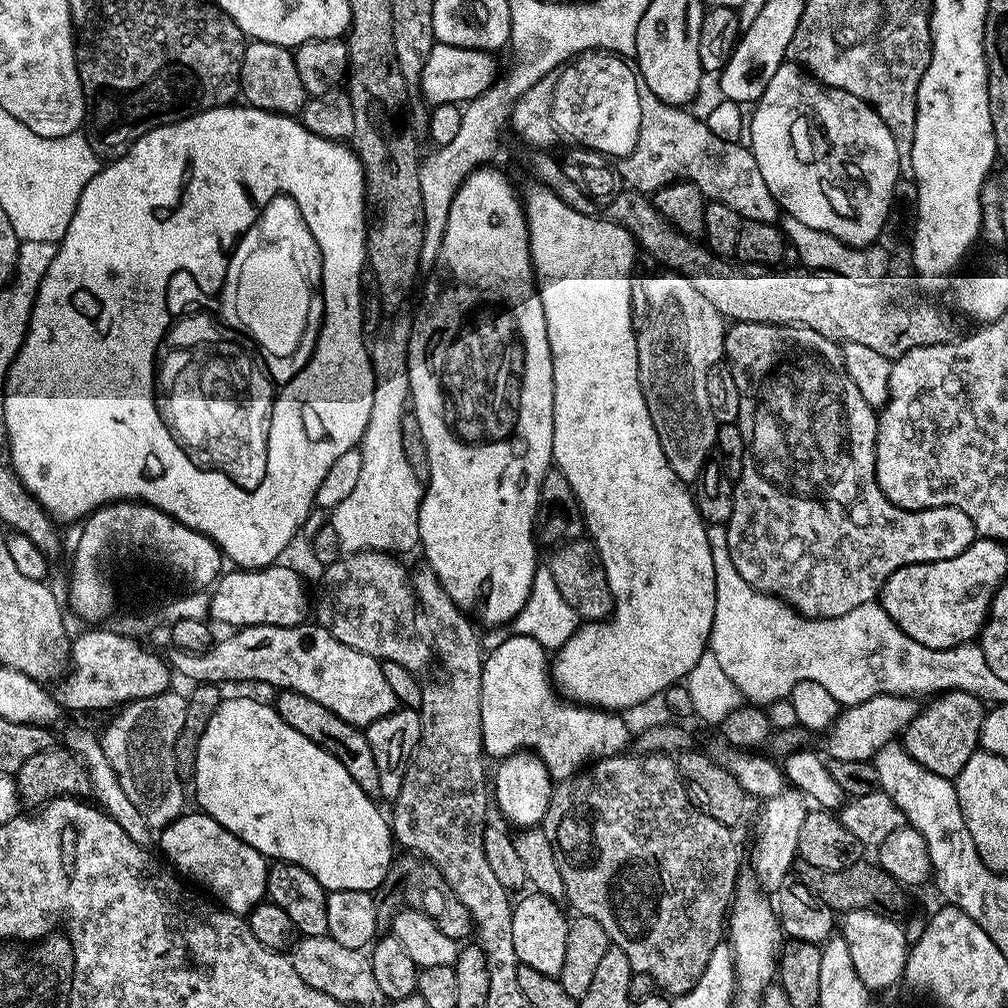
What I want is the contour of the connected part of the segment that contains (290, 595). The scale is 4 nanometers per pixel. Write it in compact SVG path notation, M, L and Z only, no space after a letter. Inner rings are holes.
M268 565L259 569L236 568L231 571L225 571L213 585L209 617L214 622L241 628L250 625L294 626L307 621L312 606L310 594L308 596L306 592L308 588L304 579L294 570Z

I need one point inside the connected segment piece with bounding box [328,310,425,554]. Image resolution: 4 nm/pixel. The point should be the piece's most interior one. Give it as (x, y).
(387, 498)

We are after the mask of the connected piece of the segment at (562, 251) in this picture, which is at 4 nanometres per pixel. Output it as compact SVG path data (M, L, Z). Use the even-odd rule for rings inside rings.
M533 183L533 188L523 193L522 203L524 206L524 217L528 223L528 245L530 246L530 258L532 259L532 271L536 273L536 289L540 291L542 298L542 310L546 314L546 330L548 331L548 341L550 342L550 350L552 351L552 369L554 370L554 438L552 439L552 458L555 467L566 478L566 482L570 482L570 490L574 490L574 494L580 503L580 509L584 511L584 522L586 525L587 535L595 544L598 554L602 558L602 566L608 575L610 582L610 590L612 591L612 614L606 620L594 620L584 622L577 627L576 632L570 637L565 644L555 653L554 659L550 664L550 671L555 687L558 689L559 695L569 702L583 704L585 706L595 706L605 710L624 710L620 708L636 708L639 704L644 704L647 700L652 700L663 694L671 684L681 683L687 677L688 671L694 666L694 662L698 662L698 658L702 658L704 652L709 651L710 641L712 638L712 623L714 622L714 602L716 601L716 579L714 578L714 554L710 550L710 542L708 541L708 525L705 524L700 516L700 511L696 509L696 497L693 489L689 487L685 481L678 478L678 474L674 474L674 470L670 466L670 462L666 458L666 454L662 450L662 442L658 442L658 430L654 430L652 419L650 418L650 410L646 406L646 398L642 394L642 386L640 385L640 371L638 370L638 346L636 338L638 335L637 329L632 323L632 298L634 289L632 289L632 268L637 267L638 245L633 240L631 233L622 225L609 218L601 218L597 215L588 215L579 213L570 206L566 206L566 202L562 202L562 198L558 198L558 194L554 194L549 188L543 184Z

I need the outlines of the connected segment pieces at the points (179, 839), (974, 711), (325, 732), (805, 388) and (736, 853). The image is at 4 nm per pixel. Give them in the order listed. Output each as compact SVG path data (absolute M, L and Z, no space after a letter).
M185 811L162 829L158 836L158 844L159 840L161 850L168 855L167 863L176 864L175 871L181 877L189 876L184 878L189 881L197 880L205 888L205 893L213 892L208 894L215 897L235 916L247 917L252 907L267 897L270 867L268 857L254 850L254 846L242 842L242 838L230 834L230 830L214 822L214 818L210 818L205 812Z
M945 690L935 698L929 699L928 705L917 711L916 717L908 723L902 733L905 750L926 770L939 776L955 778L970 762L970 758L980 748L980 731L986 711L985 701L969 692Z
M280 690L275 693L275 696L275 710L282 718L282 722L286 722L286 726L294 726L294 730L298 730L298 734L306 734L306 738L310 738L310 742L322 746L322 750L326 750L334 758L338 758L338 762L342 762L342 766L346 766L350 778L354 778L354 782L358 782L358 786L367 796L373 798L380 796L378 766L374 763L374 750L370 750L370 742L365 729L356 728L350 722L338 718L338 714L334 714L334 710L326 710L326 706L314 702L314 698L306 698L306 694Z
M733 323L724 333L724 355L728 368L734 374L734 383L738 385L740 395L739 425L744 439L744 469L742 478L735 481L732 493L734 494L734 514L730 514L726 525L728 530L728 549L730 562L734 562L734 570L754 590L764 593L765 596L776 596L789 604L795 612L807 616L809 620L829 620L838 618L842 614L850 614L854 606L873 603L879 597L884 584L898 570L907 564L925 564L935 560L954 558L962 554L978 538L974 522L962 514L957 508L924 508L921 512L910 512L906 508L899 508L894 502L882 494L876 481L876 421L877 413L862 398L858 386L843 370L835 372L827 368L820 360L812 356L841 355L841 345L834 343L830 338L822 338L809 328L801 328L799 324L743 324Z
M621 754L619 756L607 756L604 760L597 760L591 765L595 772L598 772L598 786L594 792L594 802L596 806L602 810L604 818L598 820L596 816L590 816L582 802L576 798L569 780L559 781L553 787L552 797L548 803L548 813L544 815L542 822L564 822L564 820L572 820L574 824L582 824L586 828L586 848L582 852L572 852L572 854L562 854L566 852L566 848L554 848L554 854L558 858L558 866L562 870L562 882L564 883L564 895L567 903L572 903L579 915L586 918L594 918L594 922L598 922L598 926L602 926L602 930L606 930L609 941L615 947L622 950L622 954L626 954L626 958L630 958L630 966L633 972L641 972L642 974L650 974L650 978L654 978L657 989L661 993L667 994L669 997L677 998L685 995L702 976L706 964L710 960L714 948L722 943L722 937L726 932L726 917L730 912L730 905L733 903L736 886L741 879L740 873L740 848L736 845L736 840L732 837L733 829L729 825L718 822L714 818L710 818L693 804L688 796L688 789L684 786L684 780L680 777L680 771L676 769L676 760L668 754L635 754L636 756L628 756L629 754Z

